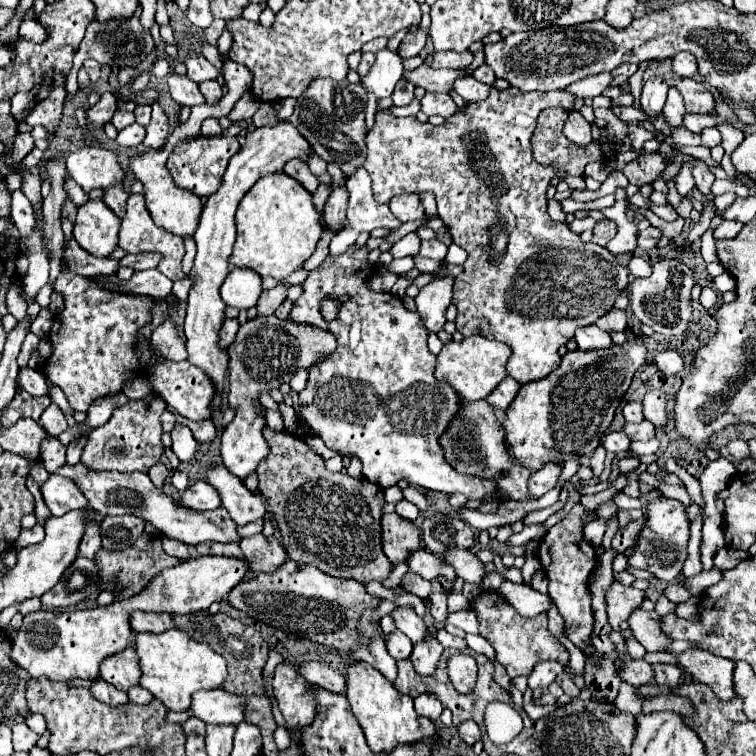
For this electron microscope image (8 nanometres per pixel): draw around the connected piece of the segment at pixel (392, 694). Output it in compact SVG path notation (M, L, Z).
M369 664L349 666L345 696L351 704L355 718L359 720L359 724L363 728L367 744L373 752L389 754L399 744L415 744L415 742L421 742L423 738L429 738L435 744L441 742L441 736L439 736L435 724L415 712L413 698L397 692L393 688L393 684L389 680L385 680L385 676L381 676L381 672L377 672L375 668L369 668Z

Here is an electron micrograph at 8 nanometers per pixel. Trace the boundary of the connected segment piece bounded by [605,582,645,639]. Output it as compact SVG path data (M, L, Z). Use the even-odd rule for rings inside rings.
M611 582L611 586L605 592L605 602L607 602L607 618L611 628L621 632L625 639L632 636L630 629L621 630L619 624L629 618L629 612L633 608L639 608L641 602L645 600L645 594L641 590L635 590L631 586L623 586L619 582Z

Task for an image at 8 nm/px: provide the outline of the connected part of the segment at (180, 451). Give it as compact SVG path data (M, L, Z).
M175 424L173 432L171 432L171 440L173 440L173 452L177 454L177 458L181 462L189 462L197 450L197 442L191 434L191 430L183 424Z

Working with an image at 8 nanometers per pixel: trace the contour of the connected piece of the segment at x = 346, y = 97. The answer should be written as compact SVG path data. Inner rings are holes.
M313 78L305 92L297 98L295 112L289 122L311 144L317 156L321 156L327 164L337 164L345 176L351 176L353 168L365 162L365 104L367 92L361 84Z

